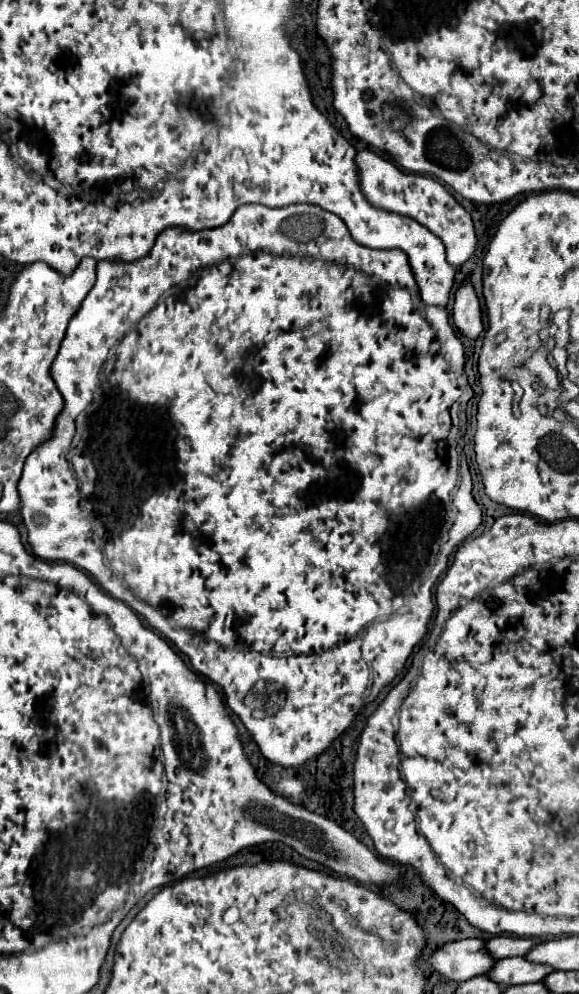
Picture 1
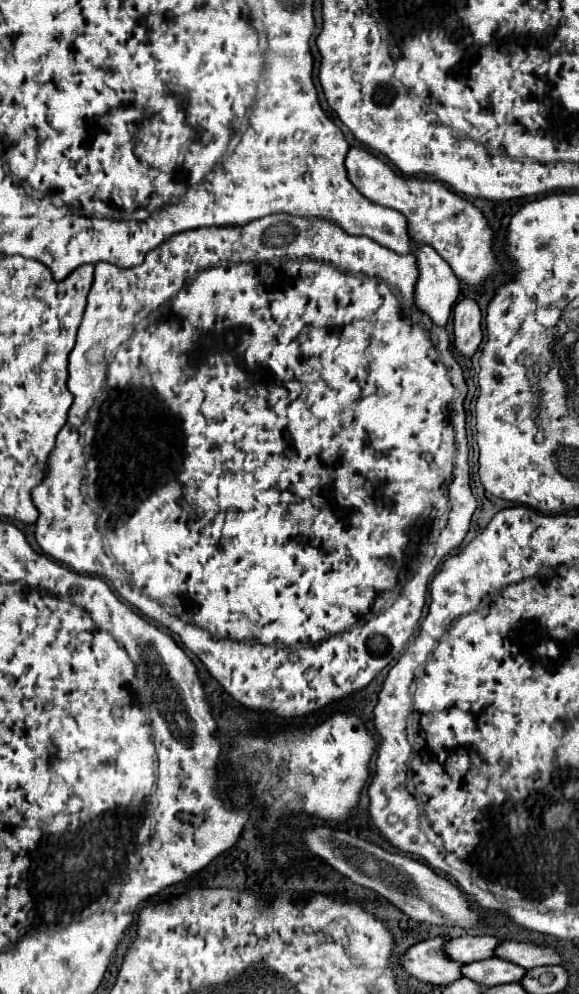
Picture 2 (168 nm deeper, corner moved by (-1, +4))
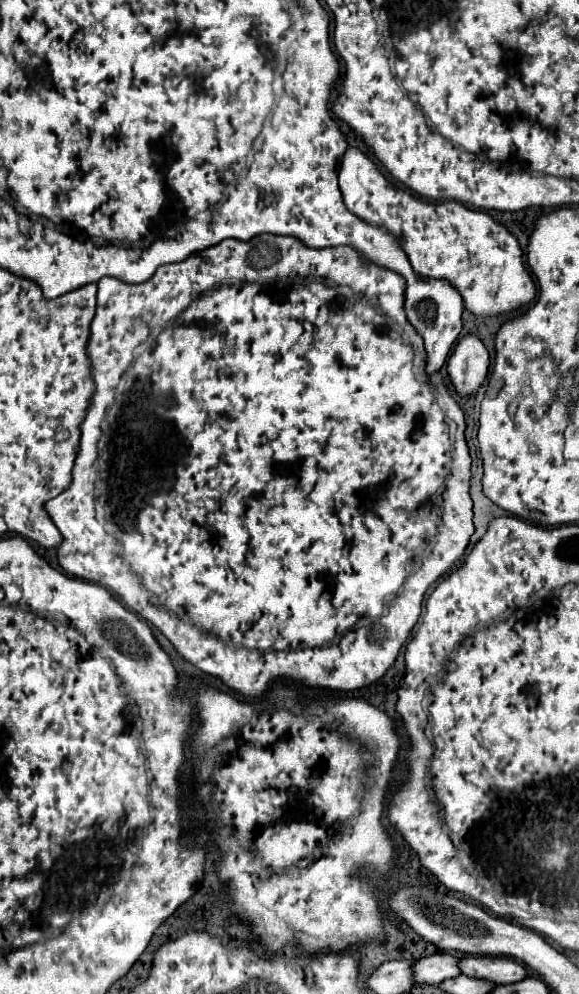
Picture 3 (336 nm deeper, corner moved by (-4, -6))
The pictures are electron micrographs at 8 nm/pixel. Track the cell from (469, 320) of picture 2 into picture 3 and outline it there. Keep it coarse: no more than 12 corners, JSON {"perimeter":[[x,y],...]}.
{"perimeter":[[465,335],[447,363],[461,395],[487,377],[489,353],[477,335]]}

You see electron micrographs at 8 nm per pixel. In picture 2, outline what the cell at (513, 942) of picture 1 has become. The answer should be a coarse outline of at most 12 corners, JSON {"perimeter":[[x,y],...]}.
{"perimeter":[[482,935],[448,939],[444,955],[456,963],[482,961],[502,943]]}

